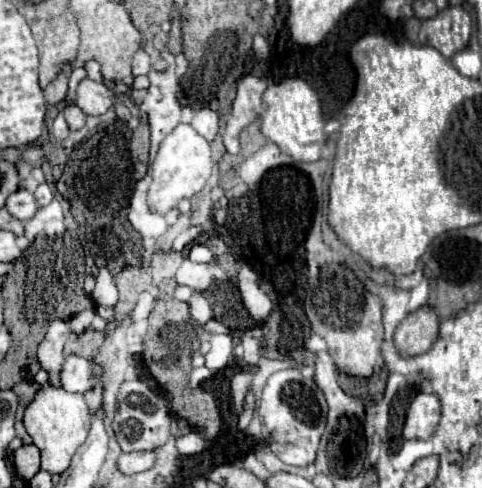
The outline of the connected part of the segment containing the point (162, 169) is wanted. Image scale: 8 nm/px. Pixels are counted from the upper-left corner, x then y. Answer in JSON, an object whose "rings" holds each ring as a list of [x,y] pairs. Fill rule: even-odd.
{"rings":[[[177,125],[159,145],[157,157],[151,163],[153,183],[147,193],[147,203],[151,213],[165,215],[177,207],[181,199],[195,197],[211,179],[213,173],[213,159],[209,151],[209,143],[191,127],[191,125]]]}

